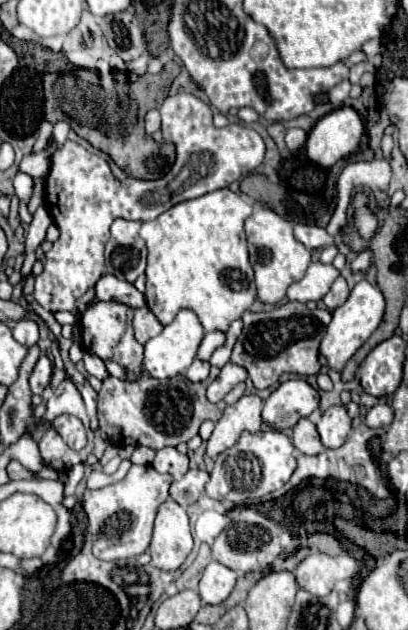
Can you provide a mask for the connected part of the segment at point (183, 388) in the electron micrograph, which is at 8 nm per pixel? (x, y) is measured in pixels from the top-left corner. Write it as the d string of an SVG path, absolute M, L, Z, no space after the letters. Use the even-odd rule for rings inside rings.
M211 367L211 375L201 381L201 383L191 383L183 375L177 375L173 379L153 379L145 373L139 373L137 379L117 379L117 377L107 377L103 379L103 387L97 397L97 417L99 417L99 427L107 433L109 441L117 447L123 445L145 445L153 449L161 447L177 447L179 443L189 441L191 437L197 435L199 425L203 421L219 421L223 409L231 403L235 403L243 393L245 393L245 383L239 383L227 397L219 403L209 403L205 397L205 389L209 383L217 379L221 373L219 367Z

